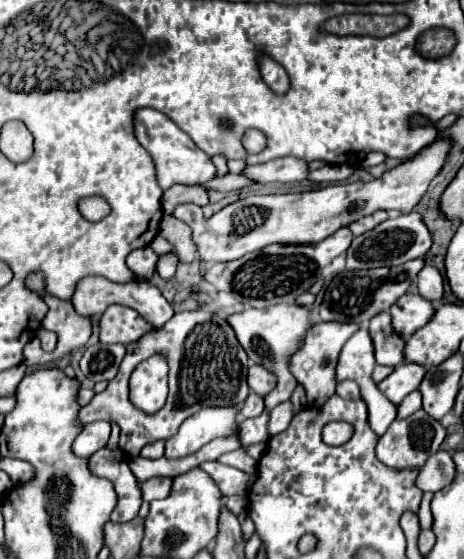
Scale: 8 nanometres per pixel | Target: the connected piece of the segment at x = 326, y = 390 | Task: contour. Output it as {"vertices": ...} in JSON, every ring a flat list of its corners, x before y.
{"vertices":[[319,322,319,324,313,324,305,332,301,348,289,356,289,370,297,378,297,382,303,384,303,388,307,392,309,408,321,408,335,394,337,356,339,356,343,344,353,336,353,332,357,328,359,328,357,324,337,324,337,322]]}

